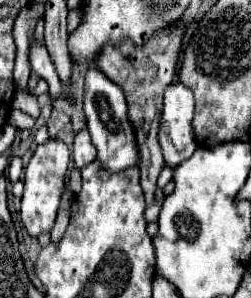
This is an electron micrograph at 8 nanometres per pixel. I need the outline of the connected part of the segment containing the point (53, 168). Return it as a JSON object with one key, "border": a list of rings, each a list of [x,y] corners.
{"border":[[[47,139],[43,145],[37,147],[37,151],[33,153],[27,169],[25,169],[25,191],[21,197],[21,223],[25,225],[25,229],[29,231],[29,235],[37,237],[43,231],[49,231],[55,223],[55,215],[59,209],[59,199],[61,199],[61,191],[65,187],[65,173],[69,169],[69,161],[71,161],[71,151],[67,149],[67,145],[59,139]]]}

